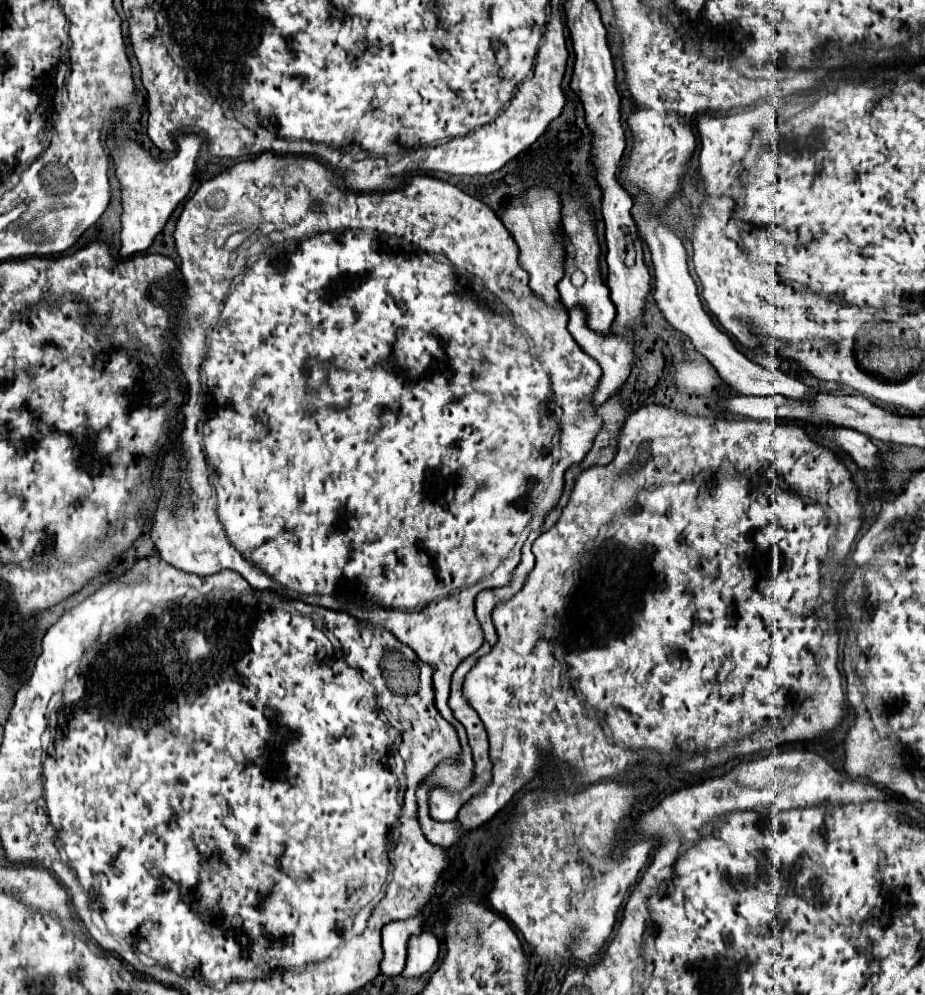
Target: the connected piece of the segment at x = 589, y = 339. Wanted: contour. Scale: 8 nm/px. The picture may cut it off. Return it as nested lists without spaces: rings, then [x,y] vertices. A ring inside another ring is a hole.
[[[569,311],[569,333],[571,337],[577,341],[577,345],[589,355],[593,357],[603,375],[599,379],[599,385],[595,389],[595,393],[591,395],[591,403],[595,407],[603,405],[623,383],[625,379],[629,377],[629,371],[631,371],[631,365],[633,365],[633,343],[629,343],[629,339],[617,339],[617,335],[605,335],[605,339],[601,339],[601,335],[595,335],[595,331],[589,331],[589,327],[585,327],[585,319],[581,319],[581,311]]]

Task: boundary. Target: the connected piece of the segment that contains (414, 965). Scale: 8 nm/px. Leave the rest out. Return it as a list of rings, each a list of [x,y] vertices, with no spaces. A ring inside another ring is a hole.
[[[425,929],[419,935],[413,935],[409,939],[407,947],[407,967],[403,971],[405,977],[419,977],[427,973],[439,957],[439,941],[437,937]]]

